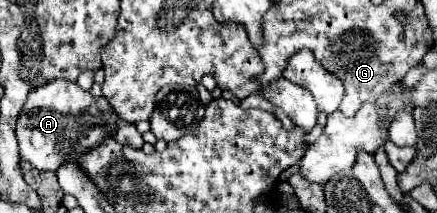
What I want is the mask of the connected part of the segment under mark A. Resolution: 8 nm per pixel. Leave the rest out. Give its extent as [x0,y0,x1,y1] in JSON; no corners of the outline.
[17,79,119,173]

